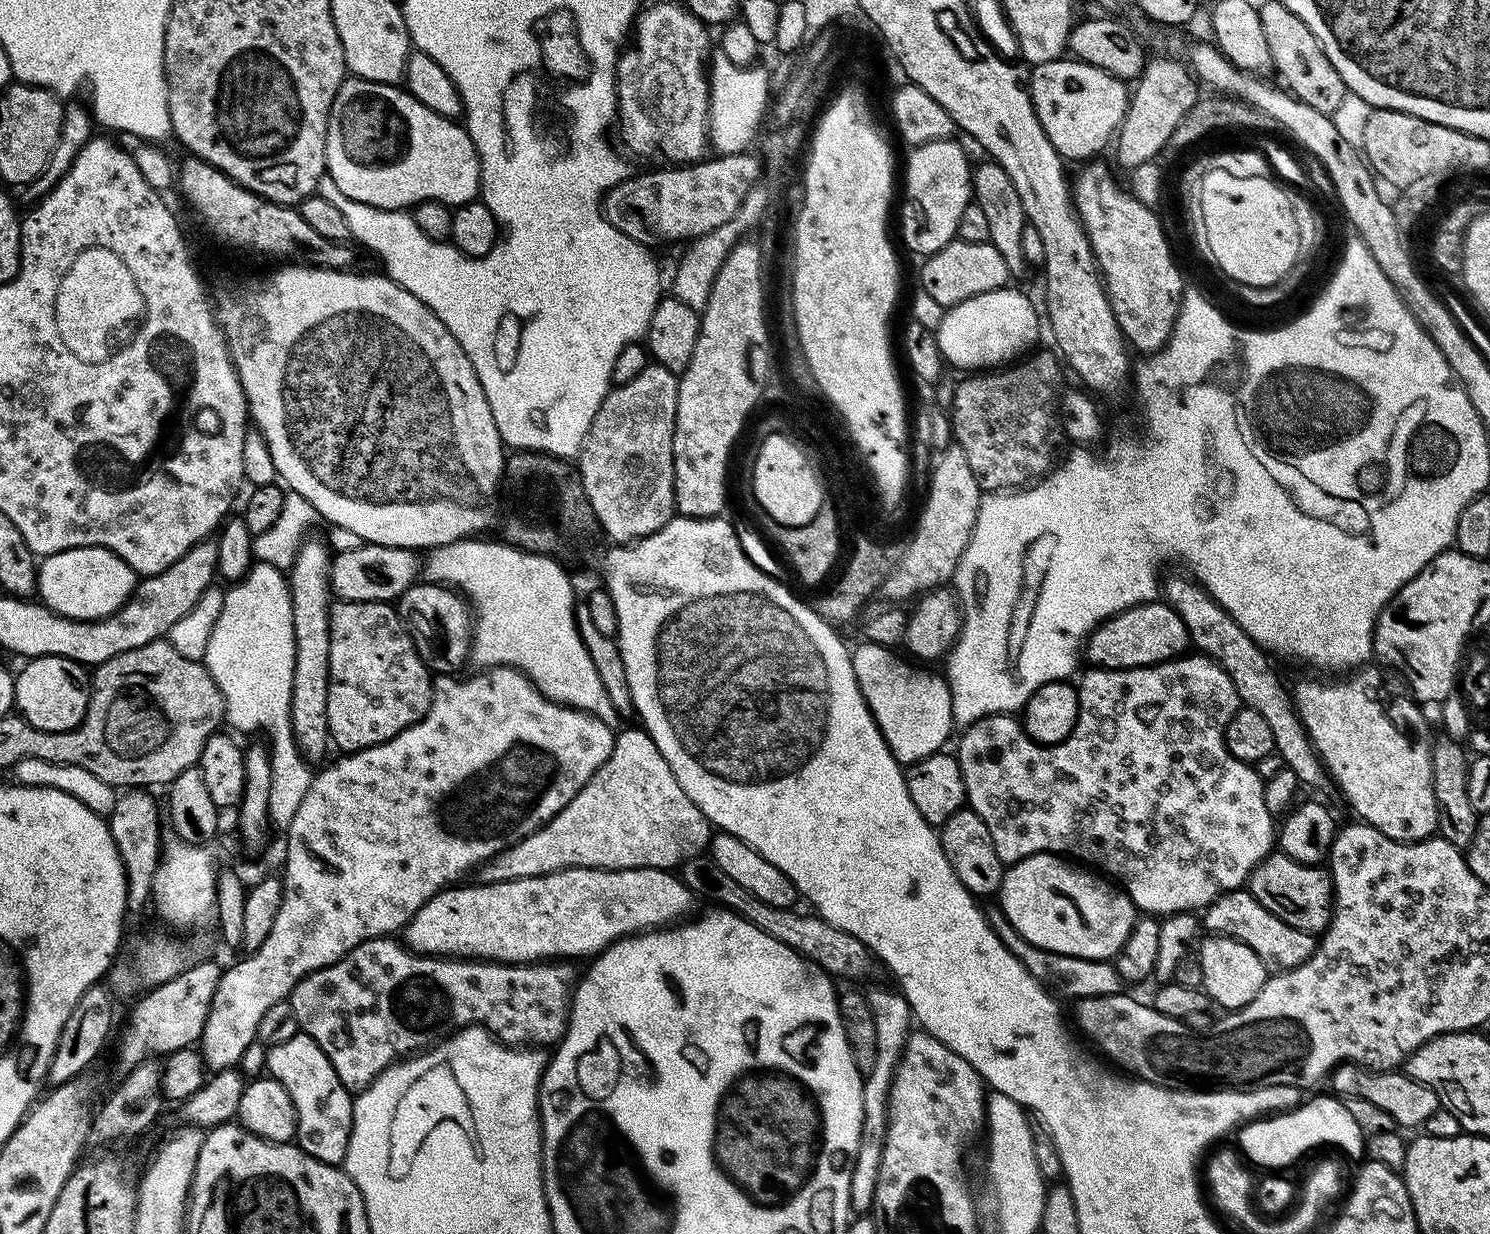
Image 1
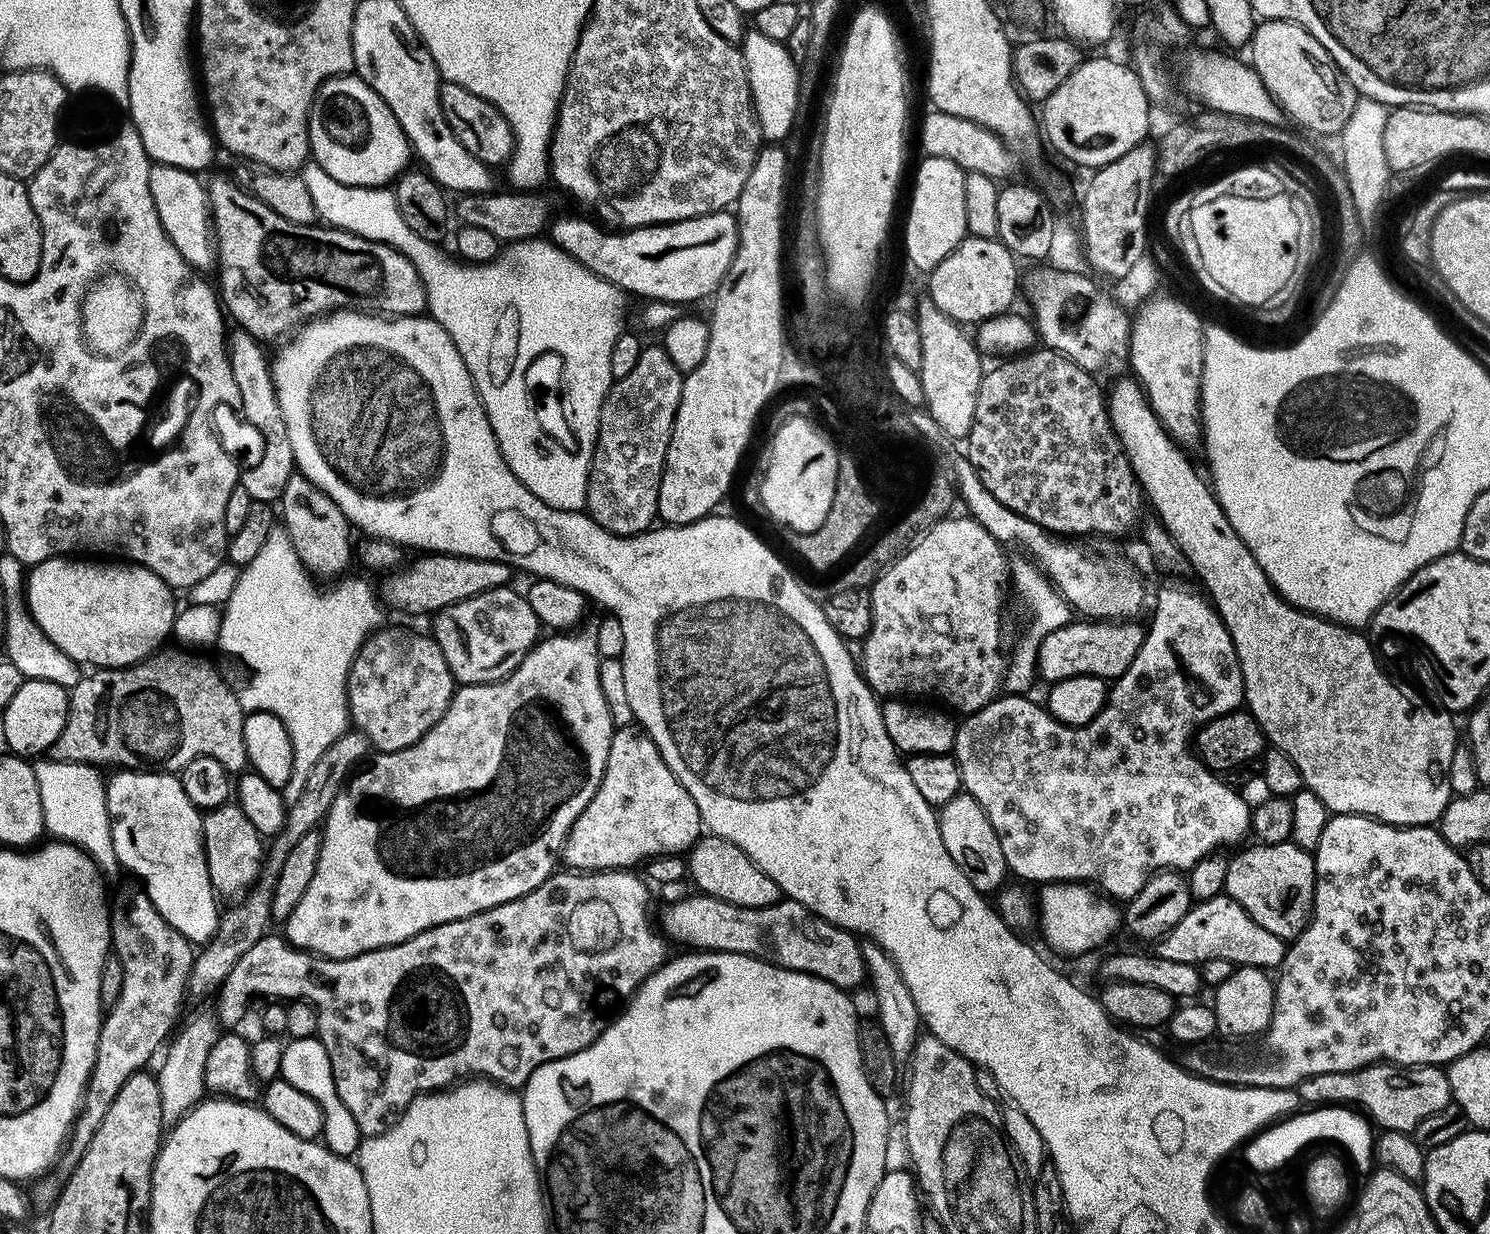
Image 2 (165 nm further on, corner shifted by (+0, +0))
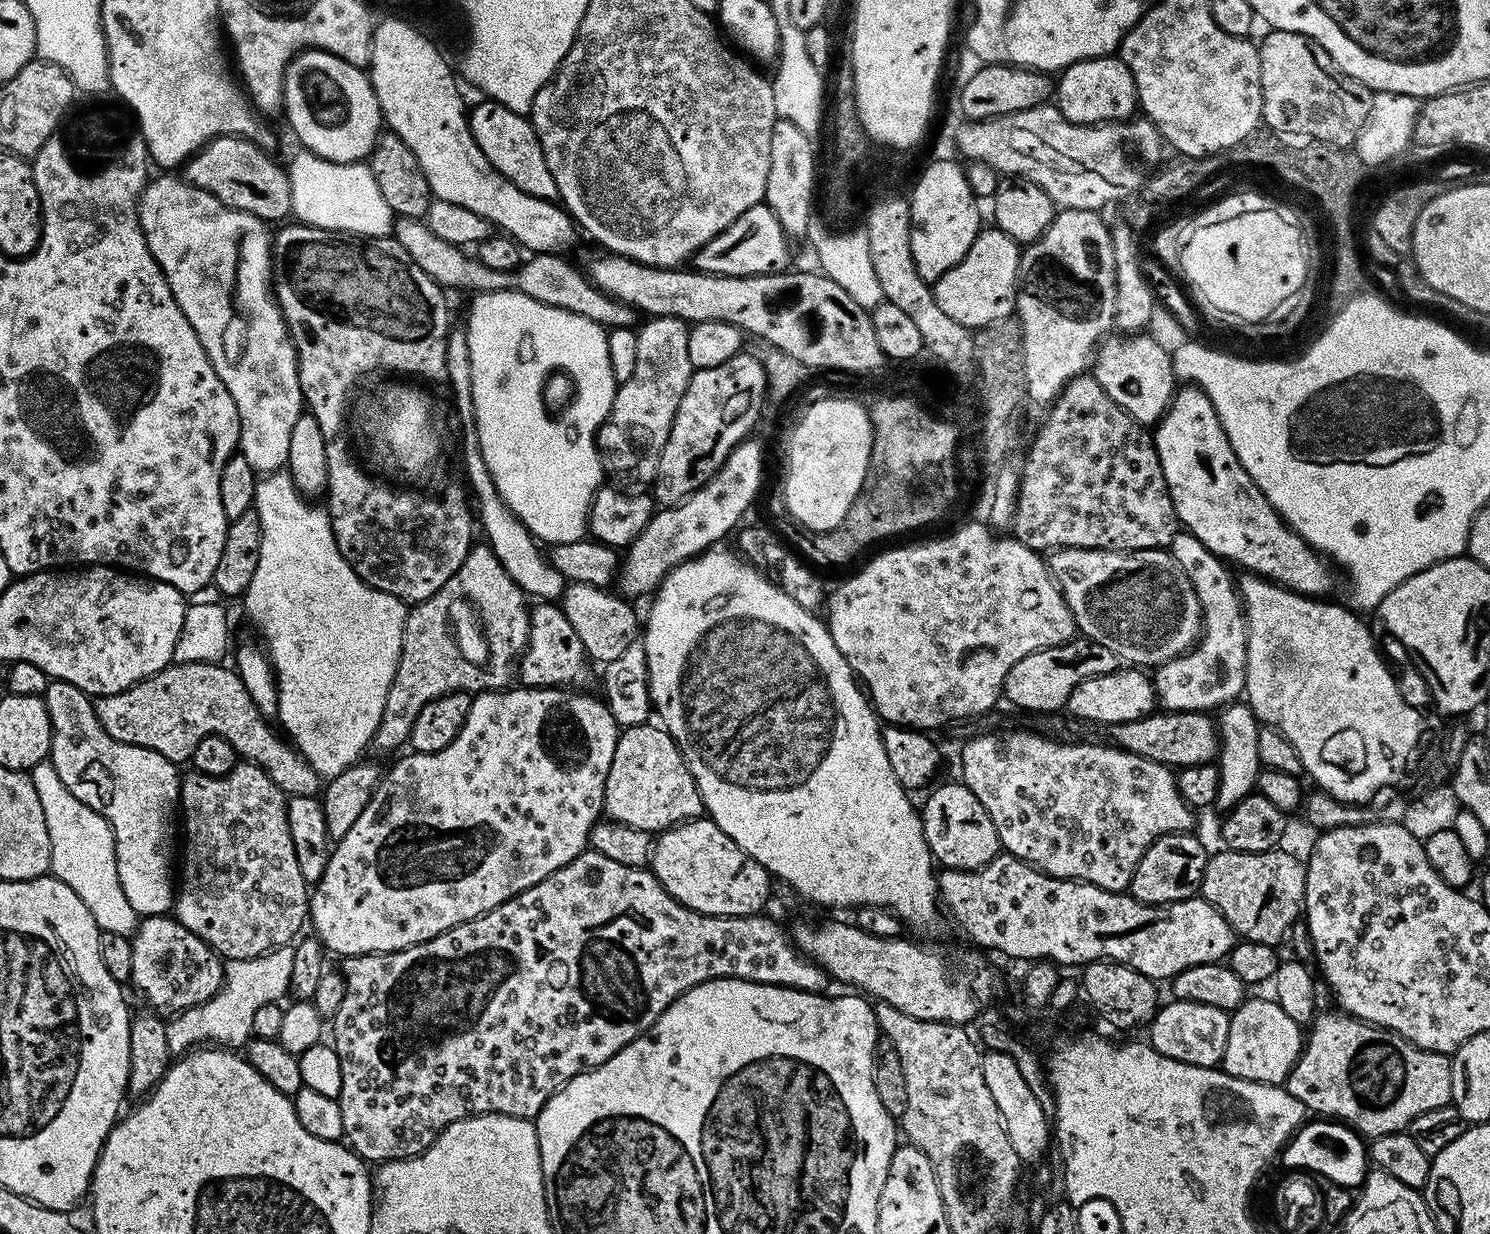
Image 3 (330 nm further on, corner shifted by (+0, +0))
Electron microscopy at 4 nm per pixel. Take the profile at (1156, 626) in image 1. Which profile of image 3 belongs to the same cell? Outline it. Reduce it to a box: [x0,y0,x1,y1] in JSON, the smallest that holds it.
[1002,638,1118,714]

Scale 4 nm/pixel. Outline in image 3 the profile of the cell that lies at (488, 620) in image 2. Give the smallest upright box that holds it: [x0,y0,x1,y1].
[518,602,590,688]

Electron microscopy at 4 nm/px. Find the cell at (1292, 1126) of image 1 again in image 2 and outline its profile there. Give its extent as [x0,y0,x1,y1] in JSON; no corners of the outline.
[1246,1106,1374,1171]

